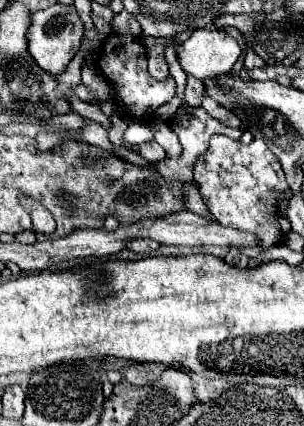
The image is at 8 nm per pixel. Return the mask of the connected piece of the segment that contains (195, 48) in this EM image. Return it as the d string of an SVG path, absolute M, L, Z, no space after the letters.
M202 28L182 42L176 58L186 74L206 82L226 76L240 54L240 44L228 32Z

